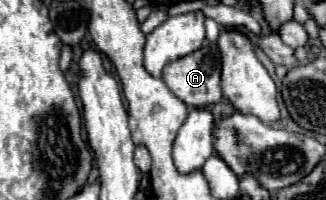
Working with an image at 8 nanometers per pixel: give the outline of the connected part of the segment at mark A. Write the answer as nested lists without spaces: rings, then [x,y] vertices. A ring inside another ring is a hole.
[[[216,43],[204,45],[198,51],[172,61],[164,67],[162,73],[164,83],[168,85],[168,89],[186,105],[192,107],[206,107],[206,105],[214,105],[222,99],[222,89],[220,89],[220,51],[216,47]]]

